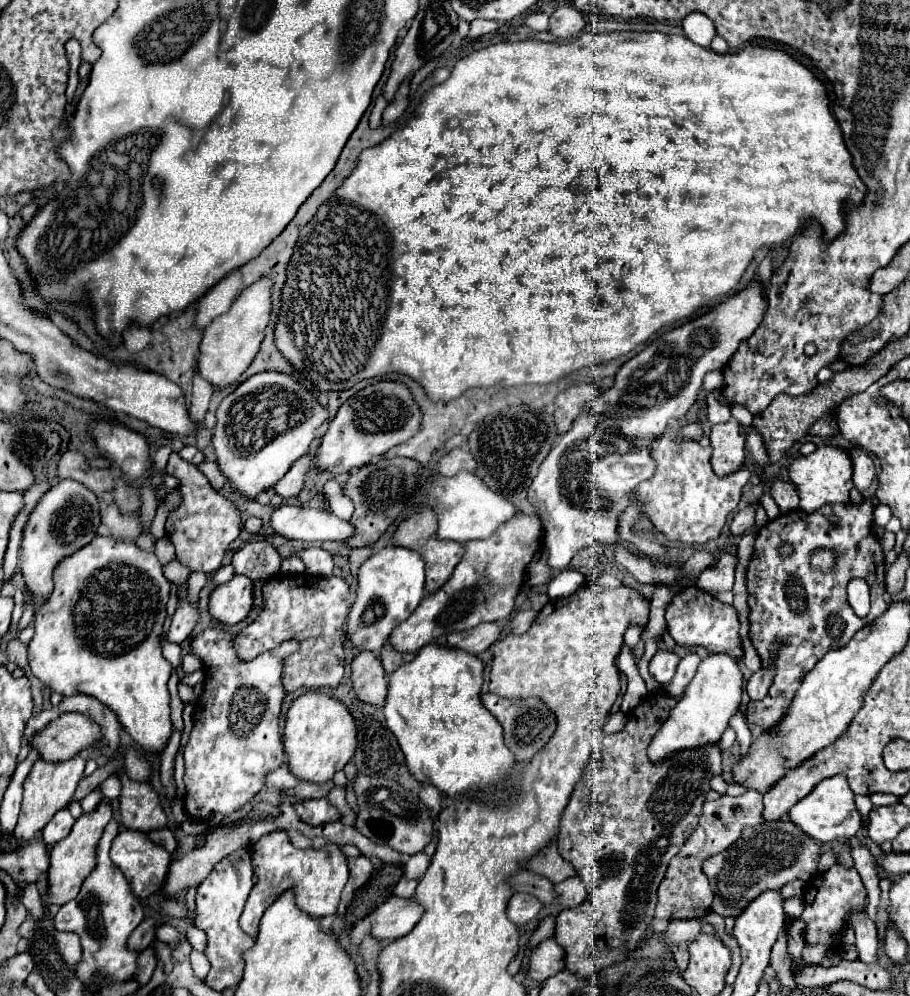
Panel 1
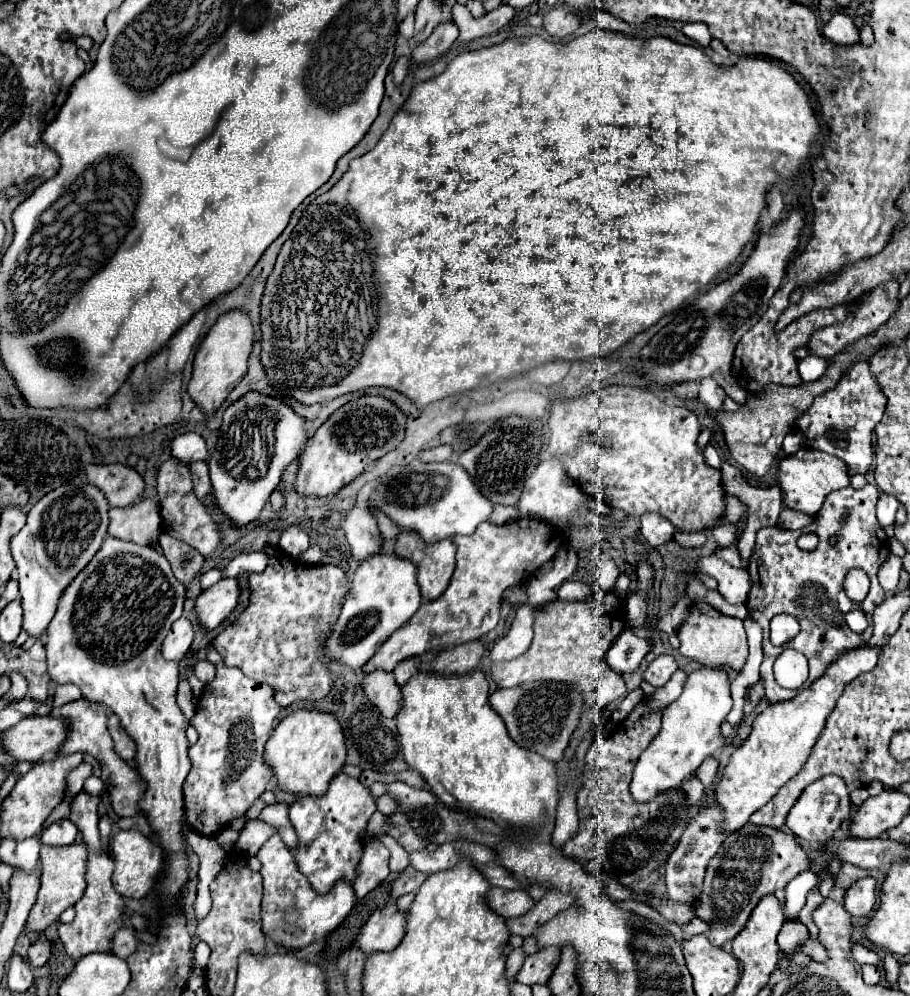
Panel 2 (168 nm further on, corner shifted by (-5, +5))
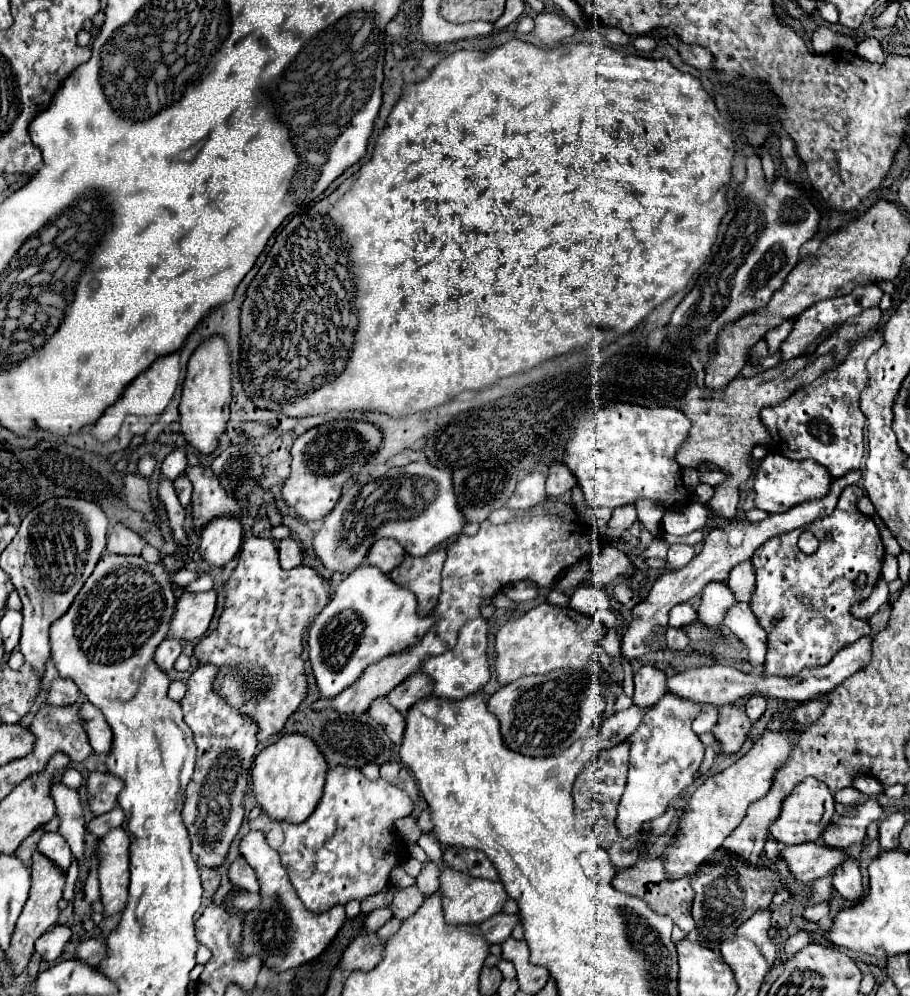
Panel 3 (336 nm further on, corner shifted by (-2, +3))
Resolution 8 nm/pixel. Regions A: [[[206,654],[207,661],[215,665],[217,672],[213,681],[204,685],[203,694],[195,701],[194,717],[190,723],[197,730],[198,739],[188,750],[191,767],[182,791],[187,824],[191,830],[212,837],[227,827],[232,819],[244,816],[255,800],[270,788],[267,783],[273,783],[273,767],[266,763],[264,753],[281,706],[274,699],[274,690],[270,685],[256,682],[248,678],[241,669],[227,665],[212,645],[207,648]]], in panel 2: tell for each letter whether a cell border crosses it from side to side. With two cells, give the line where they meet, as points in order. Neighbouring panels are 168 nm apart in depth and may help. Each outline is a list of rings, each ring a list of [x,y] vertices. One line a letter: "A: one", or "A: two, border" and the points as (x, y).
A: one

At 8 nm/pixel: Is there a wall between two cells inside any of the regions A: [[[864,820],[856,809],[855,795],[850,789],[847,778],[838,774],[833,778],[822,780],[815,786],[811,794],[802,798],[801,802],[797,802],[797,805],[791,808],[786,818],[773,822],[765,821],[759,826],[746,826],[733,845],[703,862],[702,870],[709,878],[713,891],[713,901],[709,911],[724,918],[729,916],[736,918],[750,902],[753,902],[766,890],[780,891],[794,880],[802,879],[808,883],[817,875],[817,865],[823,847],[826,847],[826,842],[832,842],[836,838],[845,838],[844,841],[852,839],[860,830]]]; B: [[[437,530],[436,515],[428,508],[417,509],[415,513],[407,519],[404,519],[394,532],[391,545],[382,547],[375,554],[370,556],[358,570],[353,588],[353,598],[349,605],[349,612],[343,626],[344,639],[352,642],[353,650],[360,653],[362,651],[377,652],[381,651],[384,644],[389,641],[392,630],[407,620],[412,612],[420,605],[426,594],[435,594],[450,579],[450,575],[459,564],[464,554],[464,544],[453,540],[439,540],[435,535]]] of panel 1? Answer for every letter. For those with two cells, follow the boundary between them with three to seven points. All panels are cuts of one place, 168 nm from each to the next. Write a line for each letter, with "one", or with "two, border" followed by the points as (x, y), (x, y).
A: two, border (786, 818), (805, 833), (823, 846)
B: two, border (391, 544), (413, 549), (422, 558), (424, 563), (424, 590), (426, 593)

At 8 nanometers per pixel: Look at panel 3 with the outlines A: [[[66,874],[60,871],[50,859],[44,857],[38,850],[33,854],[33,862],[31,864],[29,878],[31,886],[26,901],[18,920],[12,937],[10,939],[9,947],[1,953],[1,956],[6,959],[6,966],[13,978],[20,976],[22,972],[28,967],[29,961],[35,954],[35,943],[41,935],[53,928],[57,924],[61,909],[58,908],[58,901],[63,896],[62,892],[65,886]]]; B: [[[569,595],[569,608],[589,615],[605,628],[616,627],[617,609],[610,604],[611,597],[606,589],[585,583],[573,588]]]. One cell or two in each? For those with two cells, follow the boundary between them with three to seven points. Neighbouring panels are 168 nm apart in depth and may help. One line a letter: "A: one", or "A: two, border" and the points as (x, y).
A: one
B: one

